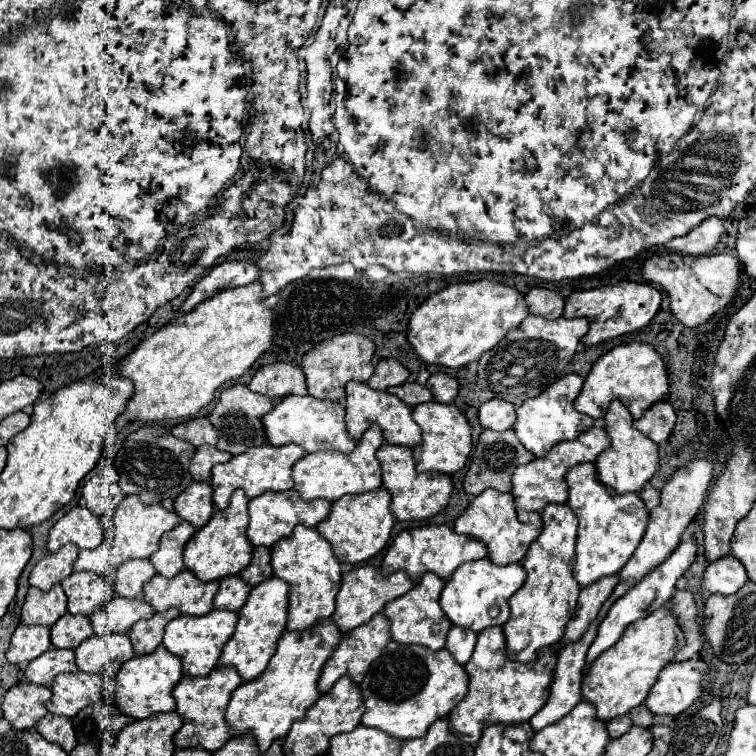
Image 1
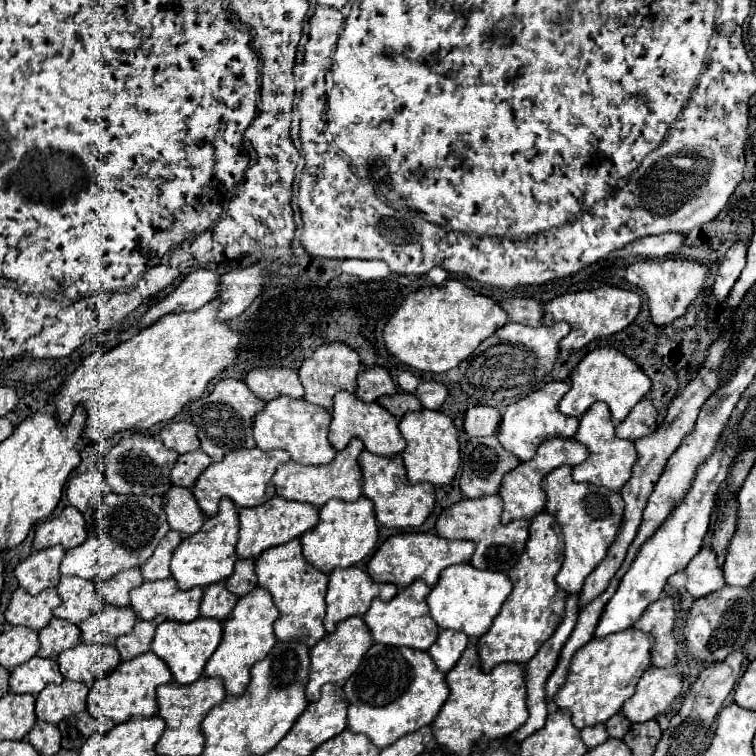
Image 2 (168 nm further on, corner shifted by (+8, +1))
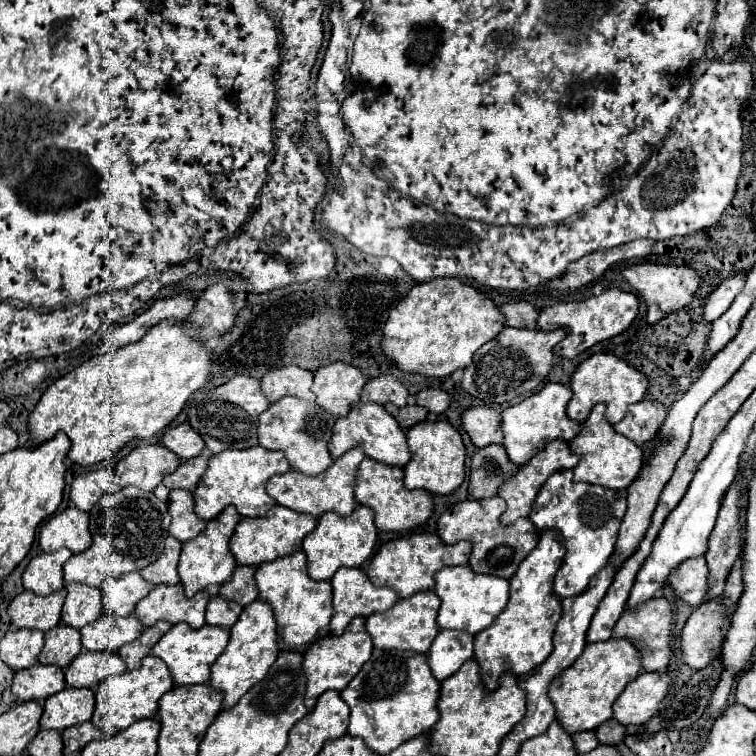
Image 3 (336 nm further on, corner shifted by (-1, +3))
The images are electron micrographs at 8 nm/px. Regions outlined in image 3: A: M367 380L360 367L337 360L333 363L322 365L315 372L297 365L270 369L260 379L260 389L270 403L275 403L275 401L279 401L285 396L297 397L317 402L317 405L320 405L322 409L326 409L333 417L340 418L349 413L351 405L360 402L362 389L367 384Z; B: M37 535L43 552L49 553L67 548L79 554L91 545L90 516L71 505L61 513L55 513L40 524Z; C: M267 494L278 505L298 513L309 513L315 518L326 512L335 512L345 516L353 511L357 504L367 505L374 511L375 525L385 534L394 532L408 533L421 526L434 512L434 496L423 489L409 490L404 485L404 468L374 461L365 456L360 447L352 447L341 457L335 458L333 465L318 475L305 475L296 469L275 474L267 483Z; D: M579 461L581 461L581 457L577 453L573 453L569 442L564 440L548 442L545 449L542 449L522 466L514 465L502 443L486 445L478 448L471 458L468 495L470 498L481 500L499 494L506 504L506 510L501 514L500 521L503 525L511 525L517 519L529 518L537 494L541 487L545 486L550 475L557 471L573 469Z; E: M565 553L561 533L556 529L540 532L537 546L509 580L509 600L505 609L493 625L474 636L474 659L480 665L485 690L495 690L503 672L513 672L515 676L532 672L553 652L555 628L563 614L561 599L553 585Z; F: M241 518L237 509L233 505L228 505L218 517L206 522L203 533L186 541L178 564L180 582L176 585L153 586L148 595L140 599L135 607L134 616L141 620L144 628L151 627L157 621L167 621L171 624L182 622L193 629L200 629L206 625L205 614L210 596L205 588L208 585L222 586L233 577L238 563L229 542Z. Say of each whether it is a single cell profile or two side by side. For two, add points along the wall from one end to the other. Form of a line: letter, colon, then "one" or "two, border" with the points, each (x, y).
A: two, border (314, 372), (311, 389), (316, 401)
B: one
C: two, border (365, 456), (357, 465), (353, 489), (354, 499), (358, 503)
D: two, border (520, 466), (497, 490), (498, 493)
E: one
F: two, border (181, 582), (183, 591), (187, 596), (192, 596), (199, 590), (204, 590)

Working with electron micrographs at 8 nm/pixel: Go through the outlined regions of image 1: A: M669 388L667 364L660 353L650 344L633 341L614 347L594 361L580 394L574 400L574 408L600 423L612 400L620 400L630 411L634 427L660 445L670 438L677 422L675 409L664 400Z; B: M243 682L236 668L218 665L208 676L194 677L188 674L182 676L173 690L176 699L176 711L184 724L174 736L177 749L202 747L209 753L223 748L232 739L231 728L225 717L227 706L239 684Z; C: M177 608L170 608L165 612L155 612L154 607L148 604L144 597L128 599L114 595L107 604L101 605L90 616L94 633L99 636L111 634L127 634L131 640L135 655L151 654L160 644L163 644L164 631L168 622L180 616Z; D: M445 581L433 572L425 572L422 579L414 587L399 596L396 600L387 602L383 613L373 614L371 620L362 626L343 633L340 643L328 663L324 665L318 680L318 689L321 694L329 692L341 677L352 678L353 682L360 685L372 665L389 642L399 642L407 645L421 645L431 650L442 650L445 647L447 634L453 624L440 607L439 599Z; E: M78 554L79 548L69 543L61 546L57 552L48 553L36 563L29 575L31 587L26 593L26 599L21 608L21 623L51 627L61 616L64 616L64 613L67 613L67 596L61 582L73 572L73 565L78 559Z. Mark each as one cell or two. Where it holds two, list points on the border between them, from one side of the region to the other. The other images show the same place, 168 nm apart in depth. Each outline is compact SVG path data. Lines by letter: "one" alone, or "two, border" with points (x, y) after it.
A: two, border (663, 400), (656, 401), (635, 421)
B: one
C: two, border (155, 612), (150, 617), (140, 619), (126, 633)
D: two, border (383, 613), (389, 621), (392, 640)
E: two, border (60, 583), (56, 583), (49, 590), (31, 587)

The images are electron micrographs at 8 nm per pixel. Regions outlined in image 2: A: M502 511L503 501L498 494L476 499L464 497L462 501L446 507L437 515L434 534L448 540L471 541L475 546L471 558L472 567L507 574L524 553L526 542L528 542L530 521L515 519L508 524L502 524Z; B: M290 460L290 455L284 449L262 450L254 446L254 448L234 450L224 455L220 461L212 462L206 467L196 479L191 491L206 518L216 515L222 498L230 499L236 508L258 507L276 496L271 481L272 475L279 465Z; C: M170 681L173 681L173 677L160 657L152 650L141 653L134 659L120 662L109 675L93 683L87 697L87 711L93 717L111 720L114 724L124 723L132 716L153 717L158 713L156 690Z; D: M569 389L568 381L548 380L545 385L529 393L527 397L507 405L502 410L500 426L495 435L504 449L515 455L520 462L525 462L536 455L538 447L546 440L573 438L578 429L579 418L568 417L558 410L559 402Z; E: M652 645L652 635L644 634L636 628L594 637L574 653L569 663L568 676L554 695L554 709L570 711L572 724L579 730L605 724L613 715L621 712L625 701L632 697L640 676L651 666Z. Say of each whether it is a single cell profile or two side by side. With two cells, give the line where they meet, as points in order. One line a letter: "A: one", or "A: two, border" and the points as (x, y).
A: one
B: one
C: one
D: one
E: one

